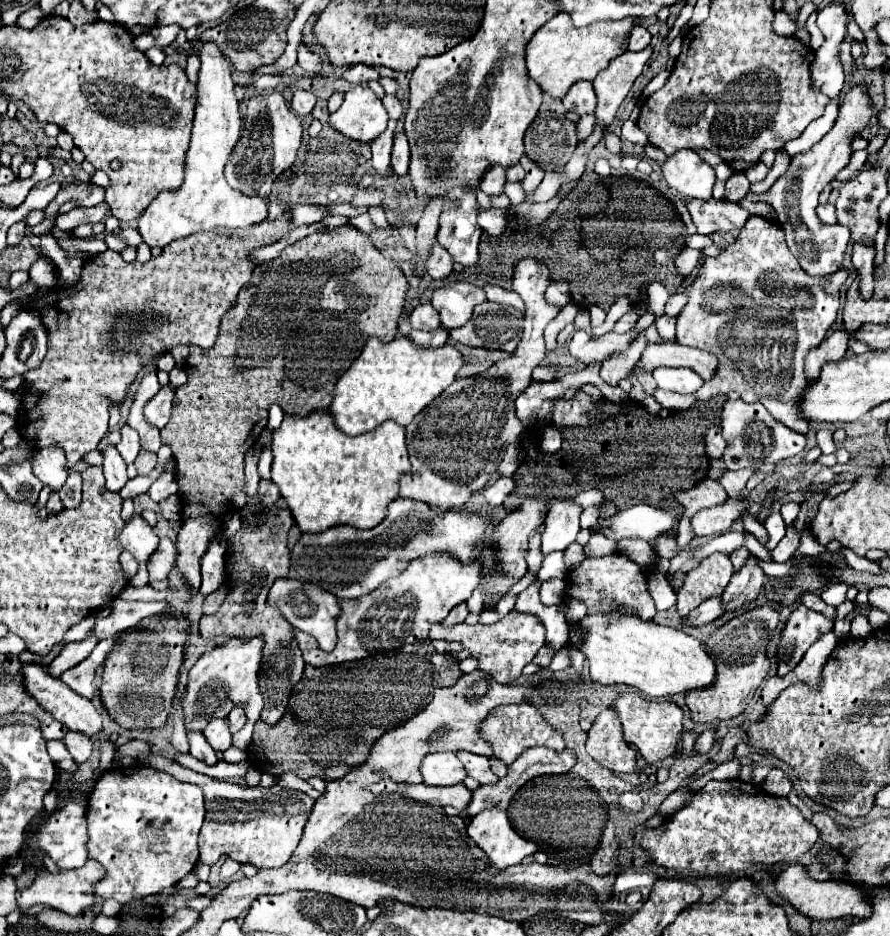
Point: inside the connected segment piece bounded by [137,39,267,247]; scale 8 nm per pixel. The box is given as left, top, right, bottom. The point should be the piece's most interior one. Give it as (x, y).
(204, 201)

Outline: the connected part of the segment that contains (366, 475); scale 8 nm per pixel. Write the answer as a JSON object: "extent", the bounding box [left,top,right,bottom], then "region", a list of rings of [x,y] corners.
{"extent":[271,411,411,533],"region":[[[329,411],[307,413],[305,417],[285,413],[279,429],[273,431],[273,465],[271,479],[279,485],[281,497],[287,501],[297,527],[303,533],[321,533],[333,525],[351,525],[371,529],[387,515],[387,505],[399,493],[399,475],[411,473],[411,463],[405,445],[405,427],[395,421],[385,421],[377,429],[349,437],[335,427]]]}

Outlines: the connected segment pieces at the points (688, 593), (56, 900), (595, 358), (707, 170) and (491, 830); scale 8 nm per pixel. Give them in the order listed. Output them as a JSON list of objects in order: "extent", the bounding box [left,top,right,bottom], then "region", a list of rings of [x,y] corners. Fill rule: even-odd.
[{"extent":[677,553,733,617],"region":[[[713,553],[703,559],[695,569],[685,575],[683,585],[677,591],[679,617],[689,615],[705,599],[721,595],[733,575],[731,557],[725,553]]]},{"extent":[17,859,105,915],"region":[[[89,859],[85,863],[85,867],[81,869],[63,869],[63,871],[57,871],[57,873],[51,873],[49,869],[37,869],[37,877],[35,881],[31,883],[29,889],[21,889],[17,893],[17,903],[19,903],[19,909],[27,909],[31,905],[49,905],[49,907],[55,907],[63,913],[69,913],[69,915],[77,915],[85,909],[89,909],[93,905],[93,883],[97,883],[99,879],[103,879],[105,875],[105,869]]]},{"extent":[571,331,633,365],"region":[[[575,331],[573,339],[571,339],[571,355],[589,365],[589,363],[601,363],[605,361],[605,357],[609,357],[615,351],[623,351],[629,345],[629,339],[633,337],[633,333],[625,333],[625,335],[617,335],[617,333],[605,333],[601,337],[595,337],[587,331]]]},{"extent":[659,149,715,201],"region":[[[679,149],[677,153],[667,155],[667,159],[659,167],[669,187],[677,189],[681,195],[703,201],[711,197],[715,171],[695,151]]]},{"extent":[467,821,537,869],"region":[[[471,821],[469,827],[467,827],[467,835],[475,841],[477,847],[481,847],[487,853],[489,861],[497,869],[505,869],[509,865],[517,865],[517,863],[521,863],[523,857],[529,857],[529,855],[533,855],[537,851],[537,845],[527,841],[527,839],[523,839],[523,837],[519,837],[513,831],[509,821]]]}]

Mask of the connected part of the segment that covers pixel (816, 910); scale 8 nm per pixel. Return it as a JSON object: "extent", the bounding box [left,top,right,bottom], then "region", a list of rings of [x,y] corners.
{"extent":[776,864,872,919],"region":[[[792,864],[781,872],[776,879],[776,889],[797,911],[811,919],[835,919],[845,915],[867,919],[872,915],[871,901],[862,889],[837,879],[823,882],[813,880],[802,864]]]}

